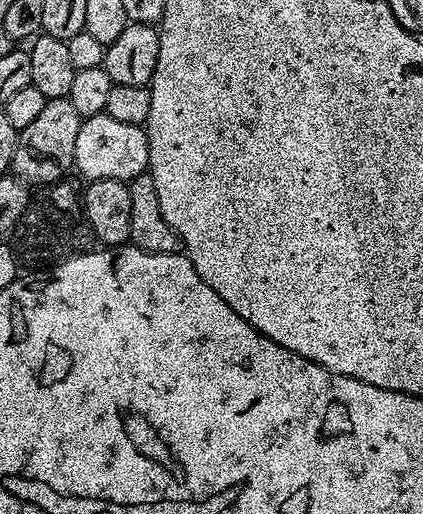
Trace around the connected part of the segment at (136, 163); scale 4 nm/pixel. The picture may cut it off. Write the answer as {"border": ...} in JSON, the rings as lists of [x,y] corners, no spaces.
{"border":[[[106,114],[89,116],[81,119],[78,138],[74,142],[74,150],[70,156],[71,159],[76,159],[76,168],[85,176],[85,181],[114,178],[115,180],[131,182],[134,177],[141,176],[142,173],[148,171],[148,133],[139,124],[118,122]]]}

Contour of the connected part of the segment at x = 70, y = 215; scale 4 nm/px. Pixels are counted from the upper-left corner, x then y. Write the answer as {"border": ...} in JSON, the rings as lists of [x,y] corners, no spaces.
{"border":[[[57,182],[41,187],[40,192],[31,197],[28,208],[20,215],[20,223],[14,229],[15,247],[25,252],[32,260],[52,260],[59,262],[69,256],[79,256],[89,251],[94,237],[88,219],[84,213],[84,205],[78,192],[65,182]]]}

